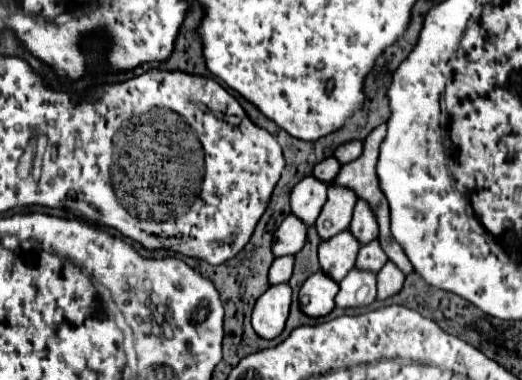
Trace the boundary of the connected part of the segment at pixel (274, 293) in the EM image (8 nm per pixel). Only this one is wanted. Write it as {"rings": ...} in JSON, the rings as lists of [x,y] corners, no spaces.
{"rings":[[[269,287],[255,303],[251,325],[263,339],[275,339],[281,335],[291,305],[291,287]]]}

